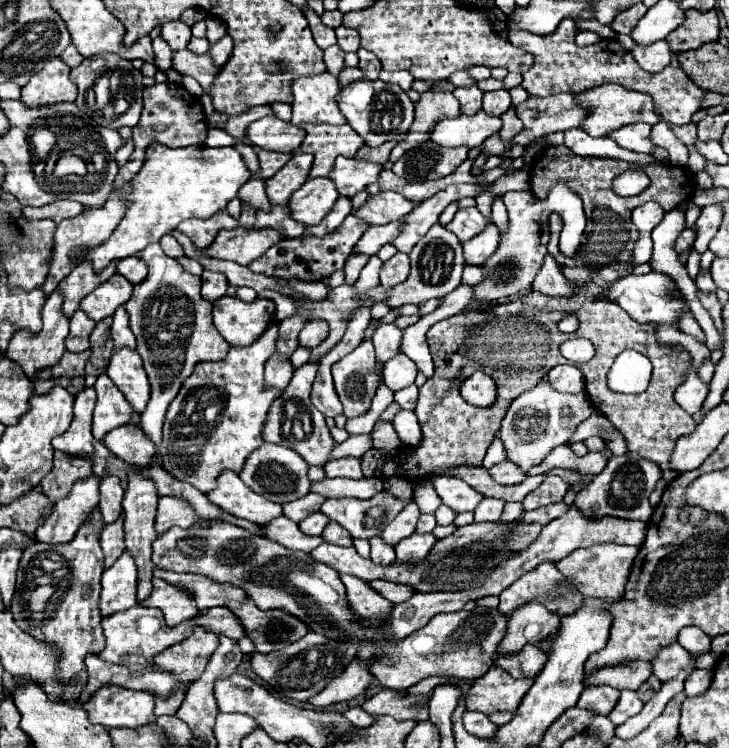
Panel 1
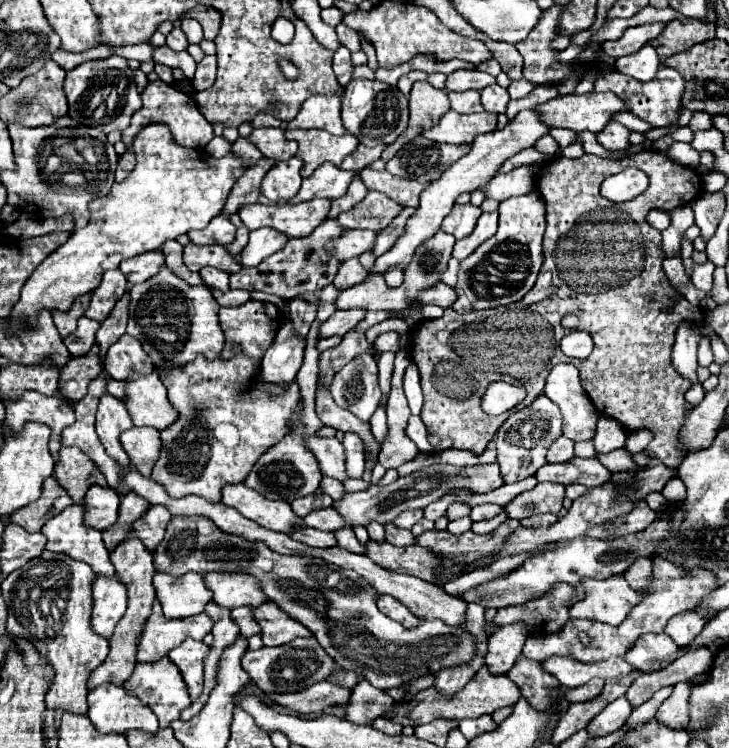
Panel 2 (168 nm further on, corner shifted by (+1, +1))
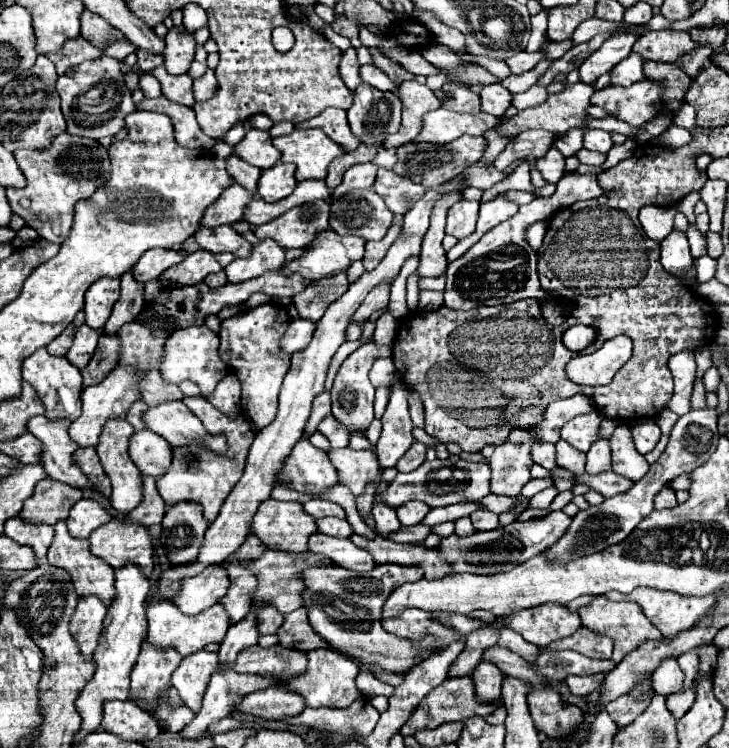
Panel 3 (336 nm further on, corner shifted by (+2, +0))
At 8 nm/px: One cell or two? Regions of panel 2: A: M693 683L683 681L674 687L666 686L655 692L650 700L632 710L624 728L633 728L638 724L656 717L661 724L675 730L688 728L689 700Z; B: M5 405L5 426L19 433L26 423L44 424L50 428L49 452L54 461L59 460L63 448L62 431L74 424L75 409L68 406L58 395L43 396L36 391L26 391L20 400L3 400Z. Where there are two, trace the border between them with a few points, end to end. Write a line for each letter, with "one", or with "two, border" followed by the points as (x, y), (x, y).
A: two, border (673, 687), (671, 693), (655, 711), (655, 716)
B: one

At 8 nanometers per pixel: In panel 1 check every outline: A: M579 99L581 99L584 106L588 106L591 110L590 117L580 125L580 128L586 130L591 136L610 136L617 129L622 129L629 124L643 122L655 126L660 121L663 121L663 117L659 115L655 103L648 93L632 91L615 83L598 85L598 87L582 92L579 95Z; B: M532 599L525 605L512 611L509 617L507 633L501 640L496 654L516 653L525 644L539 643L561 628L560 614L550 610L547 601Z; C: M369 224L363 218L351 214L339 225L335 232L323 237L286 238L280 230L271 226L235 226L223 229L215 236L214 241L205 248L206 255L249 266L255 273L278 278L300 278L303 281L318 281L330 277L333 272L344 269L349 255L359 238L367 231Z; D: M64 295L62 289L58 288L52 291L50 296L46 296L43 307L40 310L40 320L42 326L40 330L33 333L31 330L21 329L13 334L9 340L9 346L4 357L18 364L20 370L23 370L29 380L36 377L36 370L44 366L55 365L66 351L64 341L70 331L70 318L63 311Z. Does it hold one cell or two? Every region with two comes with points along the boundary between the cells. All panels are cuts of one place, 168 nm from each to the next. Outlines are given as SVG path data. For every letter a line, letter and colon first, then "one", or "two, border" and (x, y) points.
A: one
B: one
C: two, border (286, 239), (274, 244), (247, 265)
D: one

